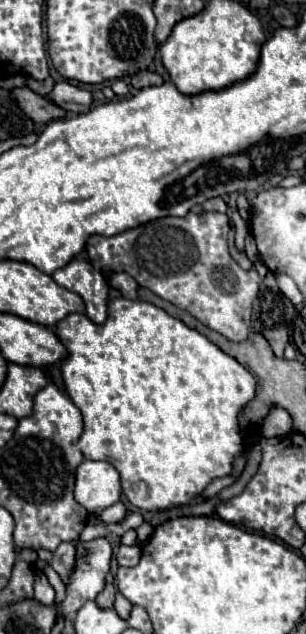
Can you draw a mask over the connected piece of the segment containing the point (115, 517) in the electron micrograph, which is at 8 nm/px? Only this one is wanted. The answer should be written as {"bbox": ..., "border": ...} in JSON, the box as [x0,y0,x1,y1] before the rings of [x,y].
{"bbox":[94,502,126,524],"border":[[[116,502],[108,510],[102,510],[100,514],[94,514],[94,516],[102,518],[106,524],[118,524],[118,522],[122,522],[126,518],[126,506],[122,502]]]}

